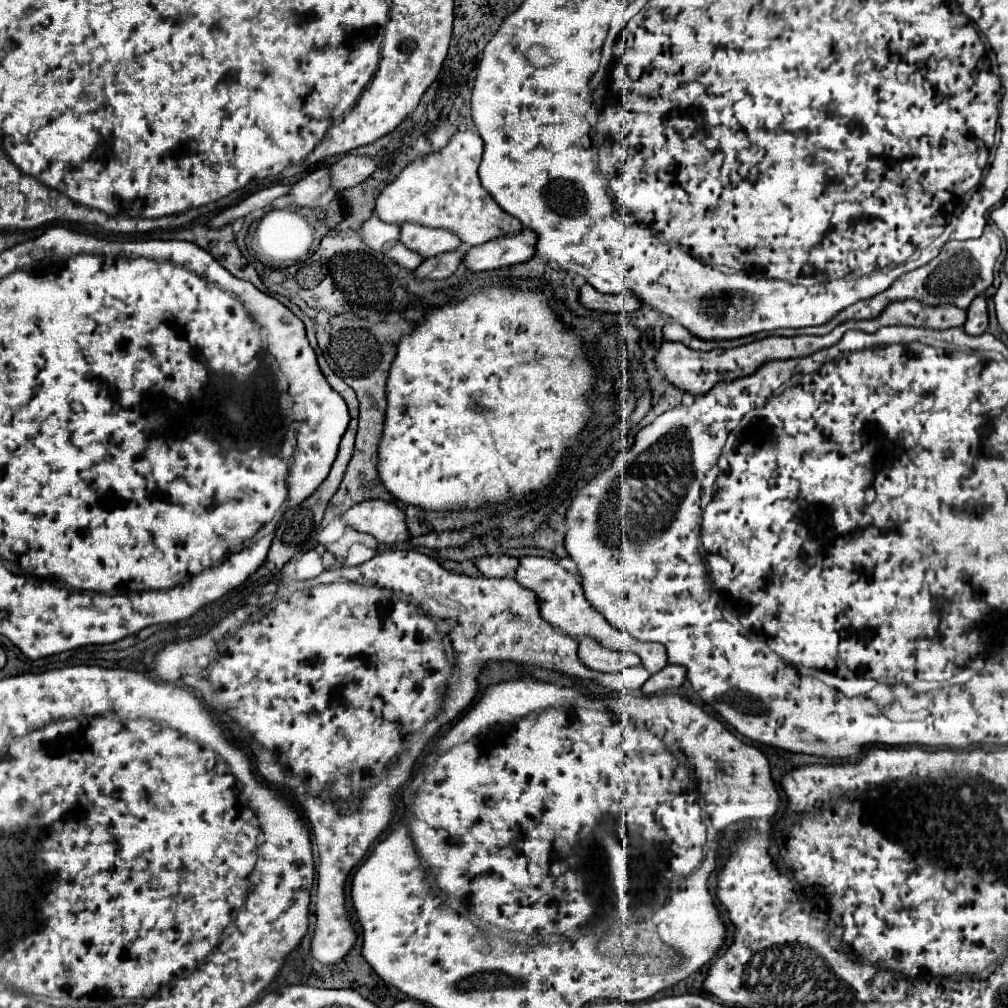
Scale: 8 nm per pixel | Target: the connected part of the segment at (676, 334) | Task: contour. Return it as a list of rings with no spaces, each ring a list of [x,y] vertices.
[[[669,323],[663,327],[663,335],[667,341],[679,341],[691,349],[713,349],[713,347],[719,347],[719,343],[711,343],[711,341],[701,341],[697,337],[693,337],[689,333],[689,329],[685,329],[683,325],[679,323]]]

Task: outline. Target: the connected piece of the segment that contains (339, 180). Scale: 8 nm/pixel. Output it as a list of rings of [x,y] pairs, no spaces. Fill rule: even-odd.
[[[345,155],[331,167],[335,189],[347,189],[363,183],[377,169],[377,161],[365,155]]]

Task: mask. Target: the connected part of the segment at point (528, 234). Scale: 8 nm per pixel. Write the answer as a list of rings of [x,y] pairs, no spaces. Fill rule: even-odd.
[[[531,229],[521,233],[509,233],[509,237],[497,237],[485,245],[475,245],[465,255],[465,265],[471,271],[491,271],[515,263],[529,261],[535,253],[537,235]]]

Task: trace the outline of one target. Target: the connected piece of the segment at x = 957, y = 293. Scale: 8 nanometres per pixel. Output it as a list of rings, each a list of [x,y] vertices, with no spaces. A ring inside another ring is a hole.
[[[981,235],[979,239],[971,241],[949,241],[941,249],[941,253],[927,265],[915,269],[913,273],[901,275],[889,289],[881,291],[879,295],[871,297],[869,301],[857,301],[857,305],[851,305],[849,309],[843,309],[837,317],[829,319],[825,325],[809,327],[809,329],[795,329],[795,335],[827,335],[833,327],[847,319],[873,319],[877,317],[891,301],[899,299],[919,299],[927,305],[957,305],[961,309],[967,309],[973,297],[981,295],[991,283],[993,283],[993,267],[997,257],[1001,255],[1001,239],[997,235]]]

